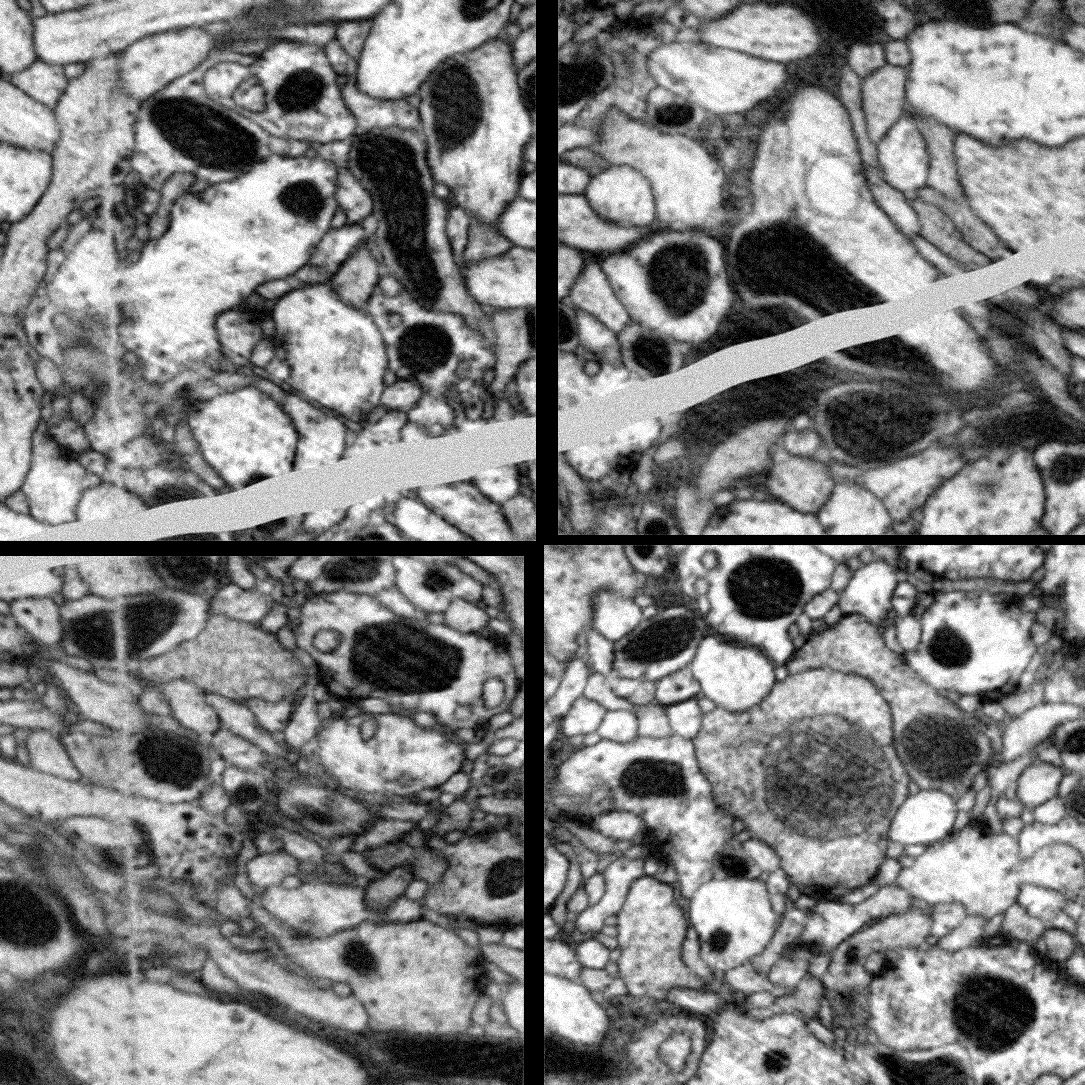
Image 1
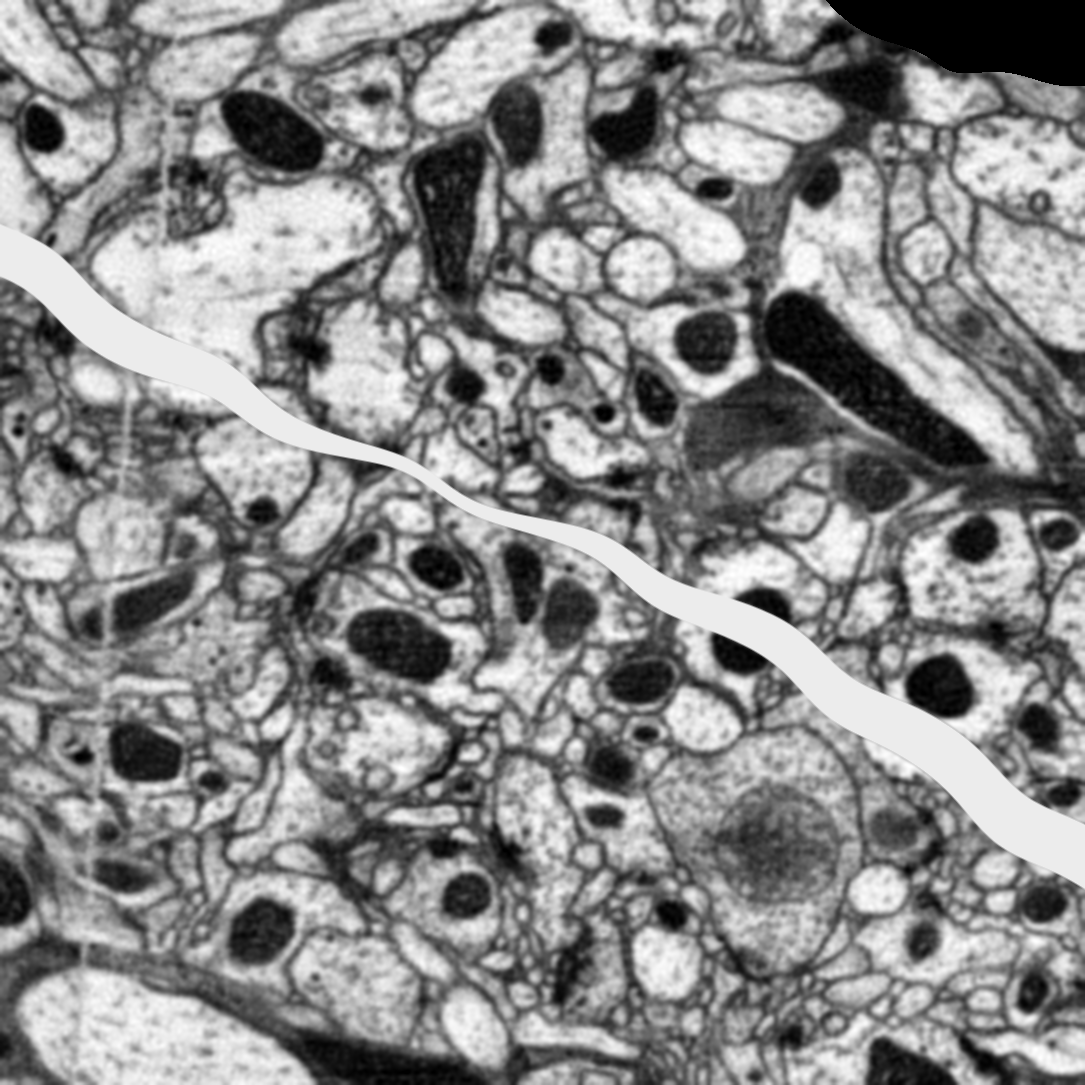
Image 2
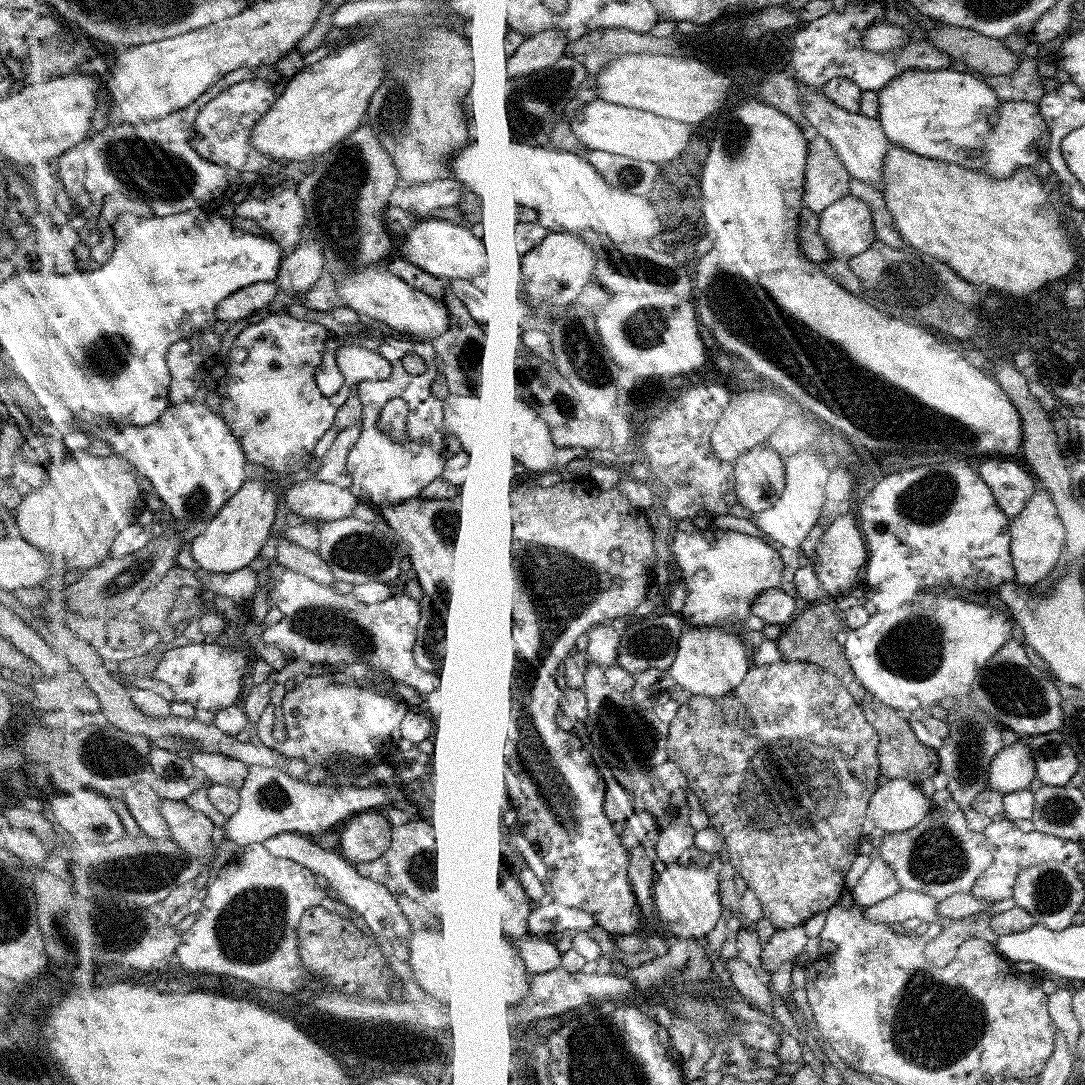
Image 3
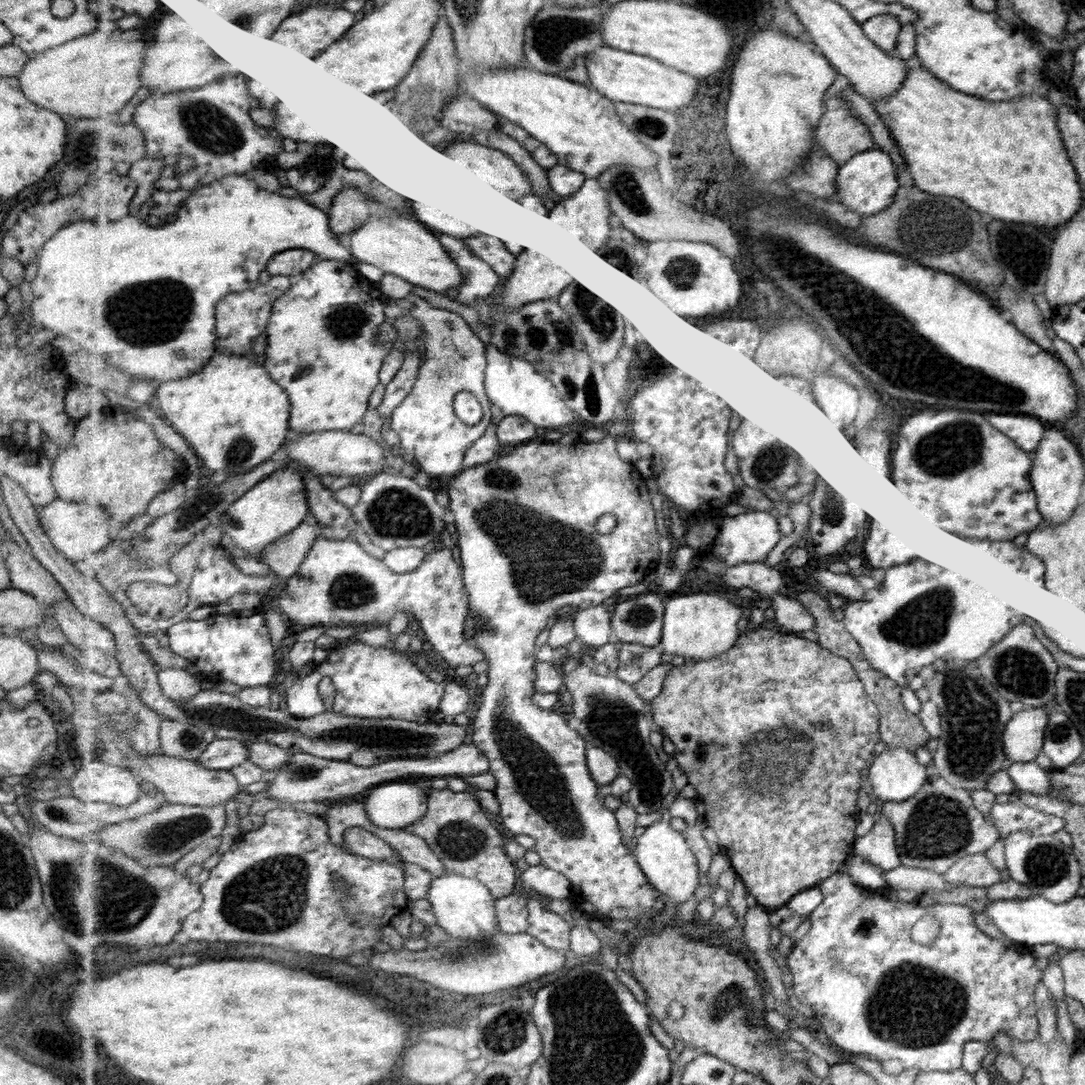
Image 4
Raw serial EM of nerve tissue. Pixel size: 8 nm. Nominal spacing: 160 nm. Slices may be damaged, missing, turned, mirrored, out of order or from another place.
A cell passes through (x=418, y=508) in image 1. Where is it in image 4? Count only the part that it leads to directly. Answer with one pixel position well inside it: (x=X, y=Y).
(x=329, y=453)

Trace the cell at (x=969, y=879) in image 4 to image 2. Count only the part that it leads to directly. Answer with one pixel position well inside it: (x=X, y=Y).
(x=915, y=999)

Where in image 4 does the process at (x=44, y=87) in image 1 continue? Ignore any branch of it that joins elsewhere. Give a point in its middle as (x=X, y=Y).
(x=7, y=61)

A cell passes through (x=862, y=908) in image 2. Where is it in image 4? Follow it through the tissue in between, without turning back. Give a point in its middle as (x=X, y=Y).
(x=895, y=777)

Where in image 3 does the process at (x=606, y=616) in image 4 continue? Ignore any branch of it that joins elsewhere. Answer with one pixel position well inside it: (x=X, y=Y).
(x=603, y=647)

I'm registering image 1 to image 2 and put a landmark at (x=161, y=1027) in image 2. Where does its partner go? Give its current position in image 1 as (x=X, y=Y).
(x=219, y=1040)

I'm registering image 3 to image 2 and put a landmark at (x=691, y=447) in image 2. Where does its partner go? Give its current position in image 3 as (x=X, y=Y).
(x=638, y=432)

